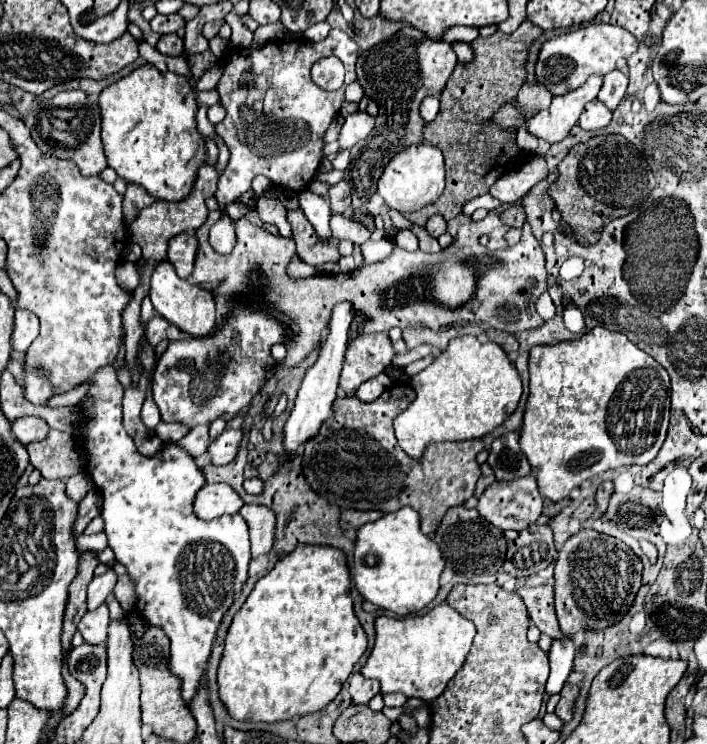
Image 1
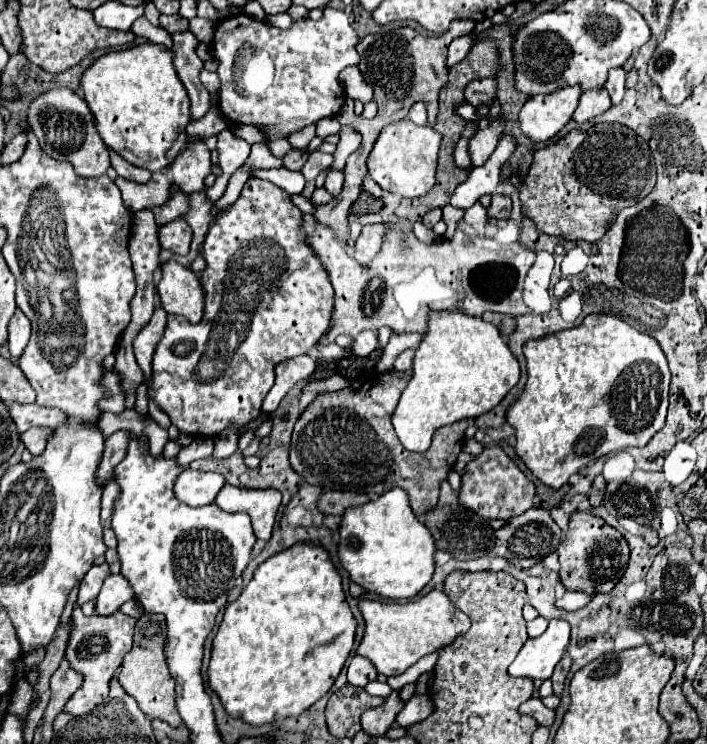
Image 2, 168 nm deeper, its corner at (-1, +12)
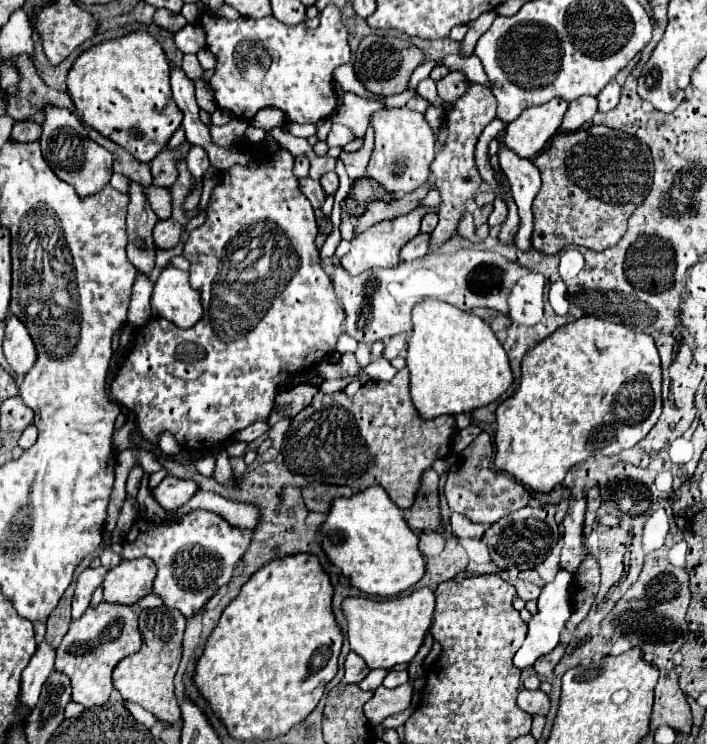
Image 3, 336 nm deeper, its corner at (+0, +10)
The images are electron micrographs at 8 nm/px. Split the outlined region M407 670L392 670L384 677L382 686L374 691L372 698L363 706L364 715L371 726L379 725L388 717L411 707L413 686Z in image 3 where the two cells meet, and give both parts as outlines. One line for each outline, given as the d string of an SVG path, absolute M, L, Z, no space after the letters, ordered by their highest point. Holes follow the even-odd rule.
M392 670L389 671L389 674L384 677L384 681L382 684L386 688L397 688L397 686L400 686L404 683L409 683L408 678L408 671L407 670Z
M404 683L397 688L384 685L374 691L372 698L363 706L364 715L371 726L379 725L388 717L404 712L411 707L412 683Z

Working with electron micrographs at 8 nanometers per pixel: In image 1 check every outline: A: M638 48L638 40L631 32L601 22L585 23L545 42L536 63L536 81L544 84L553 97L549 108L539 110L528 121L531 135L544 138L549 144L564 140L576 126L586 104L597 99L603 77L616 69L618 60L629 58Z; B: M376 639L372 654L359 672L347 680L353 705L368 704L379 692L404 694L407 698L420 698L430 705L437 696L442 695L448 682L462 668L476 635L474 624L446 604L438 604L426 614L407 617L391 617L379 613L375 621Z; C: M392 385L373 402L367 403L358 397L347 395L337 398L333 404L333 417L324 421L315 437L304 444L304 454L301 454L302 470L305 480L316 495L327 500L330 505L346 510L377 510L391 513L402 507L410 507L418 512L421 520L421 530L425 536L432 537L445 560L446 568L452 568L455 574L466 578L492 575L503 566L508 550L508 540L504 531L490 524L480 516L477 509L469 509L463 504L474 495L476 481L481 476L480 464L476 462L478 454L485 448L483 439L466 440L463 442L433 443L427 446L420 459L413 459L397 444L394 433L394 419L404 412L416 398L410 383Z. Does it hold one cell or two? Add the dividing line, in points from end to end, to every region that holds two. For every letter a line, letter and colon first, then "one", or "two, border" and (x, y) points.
A: two, border (603, 76), (592, 74), (578, 87), (553, 96)
B: two, border (359, 672), (365, 677), (376, 679), (379, 682), (381, 691)
C: two, border (462, 505), (452, 506), (444, 513), (432, 536)

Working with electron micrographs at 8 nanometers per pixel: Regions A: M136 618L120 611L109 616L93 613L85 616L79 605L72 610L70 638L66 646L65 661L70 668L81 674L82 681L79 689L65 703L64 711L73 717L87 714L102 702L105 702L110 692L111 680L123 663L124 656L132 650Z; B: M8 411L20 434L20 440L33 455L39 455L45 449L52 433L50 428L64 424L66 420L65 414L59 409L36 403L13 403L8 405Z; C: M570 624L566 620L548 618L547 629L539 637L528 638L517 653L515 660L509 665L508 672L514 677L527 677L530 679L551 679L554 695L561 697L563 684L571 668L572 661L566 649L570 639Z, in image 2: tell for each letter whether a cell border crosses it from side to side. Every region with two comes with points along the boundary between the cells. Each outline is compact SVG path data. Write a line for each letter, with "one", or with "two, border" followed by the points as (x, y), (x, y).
A: one
B: two, border (49, 428), (34, 426), (20, 435)
C: two, border (565, 652), (555, 664), (550, 678)

